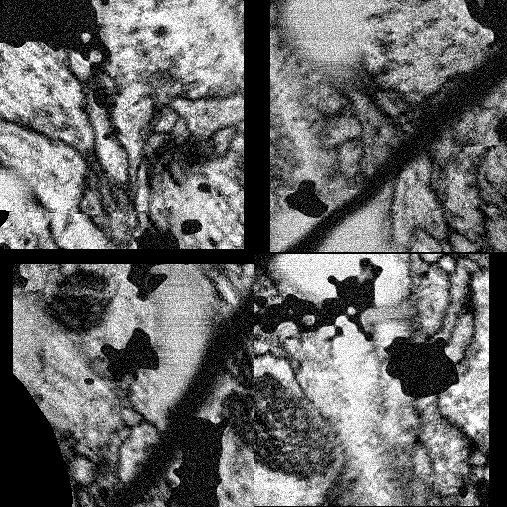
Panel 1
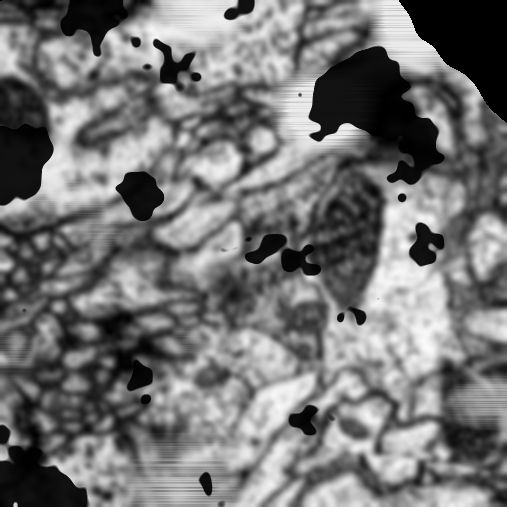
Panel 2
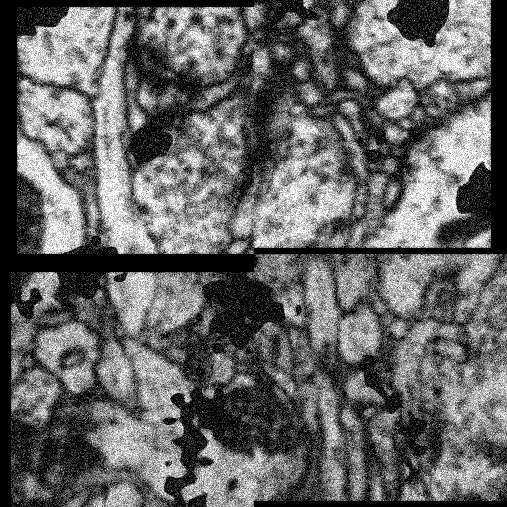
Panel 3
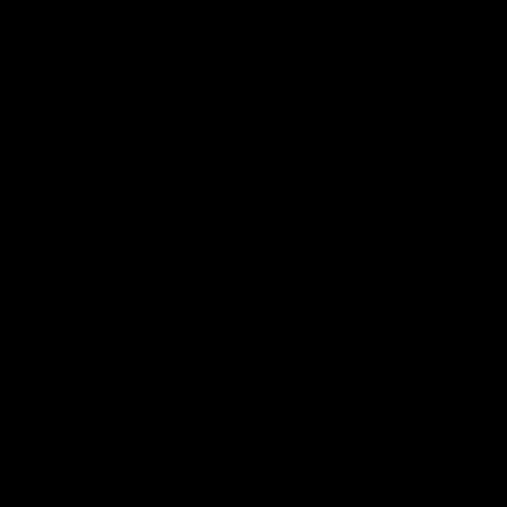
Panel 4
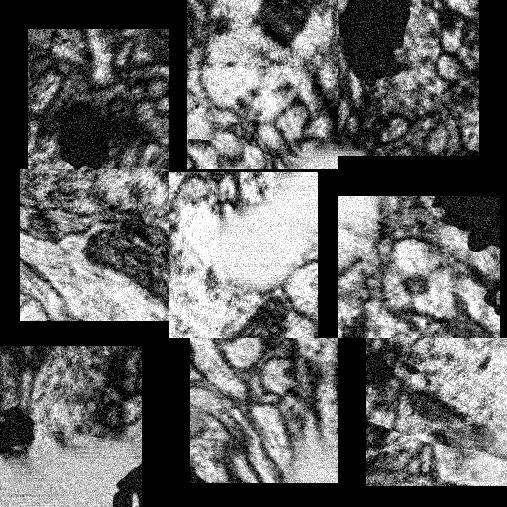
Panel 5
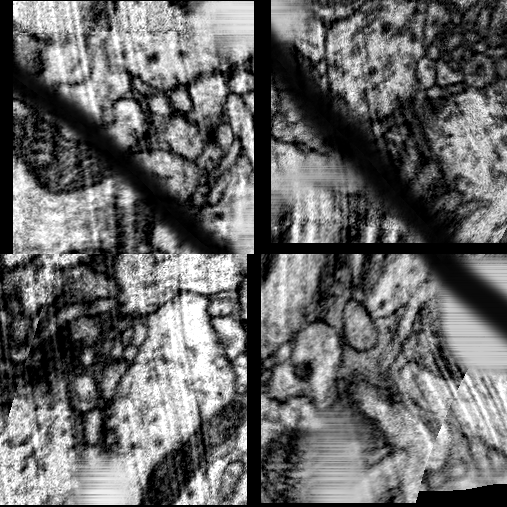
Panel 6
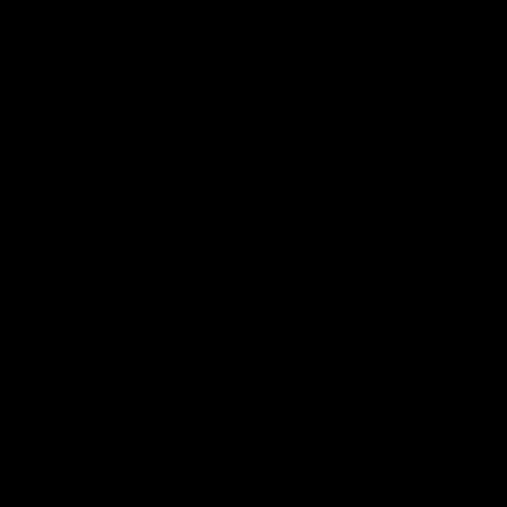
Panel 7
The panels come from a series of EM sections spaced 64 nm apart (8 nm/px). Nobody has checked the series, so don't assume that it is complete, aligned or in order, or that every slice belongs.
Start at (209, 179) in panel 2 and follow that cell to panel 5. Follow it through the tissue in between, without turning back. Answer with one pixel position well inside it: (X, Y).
(243, 351)

